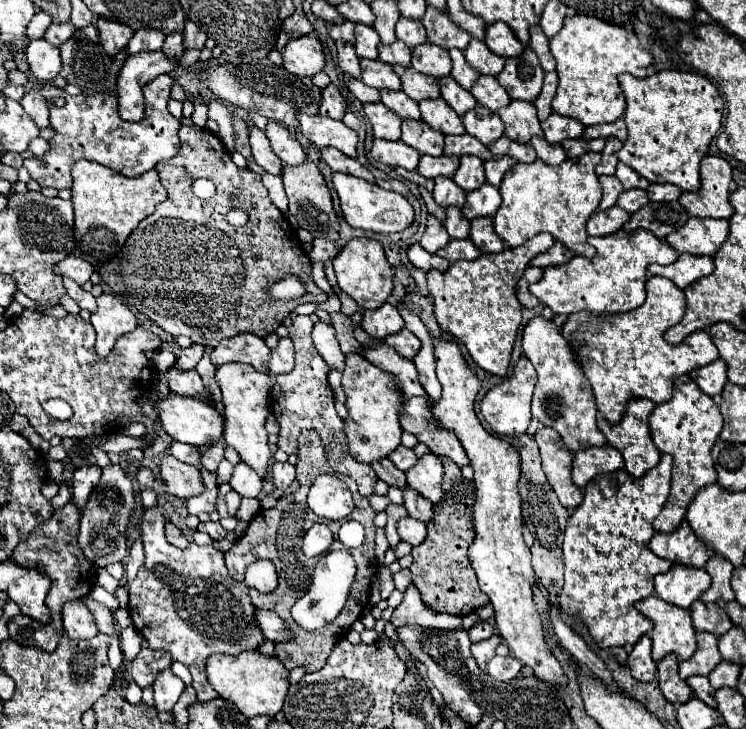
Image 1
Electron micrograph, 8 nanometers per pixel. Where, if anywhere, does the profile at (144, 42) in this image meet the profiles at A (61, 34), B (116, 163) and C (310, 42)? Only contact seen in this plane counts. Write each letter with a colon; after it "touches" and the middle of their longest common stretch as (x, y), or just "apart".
A: apart
B: apart
C: apart

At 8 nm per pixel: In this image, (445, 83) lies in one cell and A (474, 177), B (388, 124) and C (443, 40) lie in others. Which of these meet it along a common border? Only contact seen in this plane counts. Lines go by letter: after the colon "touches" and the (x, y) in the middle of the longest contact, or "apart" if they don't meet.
A: apart
B: apart
C: apart

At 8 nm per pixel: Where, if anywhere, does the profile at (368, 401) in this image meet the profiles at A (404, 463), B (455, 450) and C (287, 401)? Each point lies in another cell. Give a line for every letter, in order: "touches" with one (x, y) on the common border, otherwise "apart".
A: touches (394, 449)
B: touches (399, 416)
C: touches (348, 447)

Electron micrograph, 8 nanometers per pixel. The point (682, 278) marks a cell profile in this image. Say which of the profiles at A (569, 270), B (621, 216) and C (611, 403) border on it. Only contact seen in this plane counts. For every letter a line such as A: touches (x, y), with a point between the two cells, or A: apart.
A: touches (661, 263)
B: apart
C: touches (669, 279)

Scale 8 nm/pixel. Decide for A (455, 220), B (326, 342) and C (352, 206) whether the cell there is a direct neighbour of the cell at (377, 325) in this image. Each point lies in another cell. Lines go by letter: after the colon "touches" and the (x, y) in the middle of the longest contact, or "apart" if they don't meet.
A: apart
B: apart
C: apart

